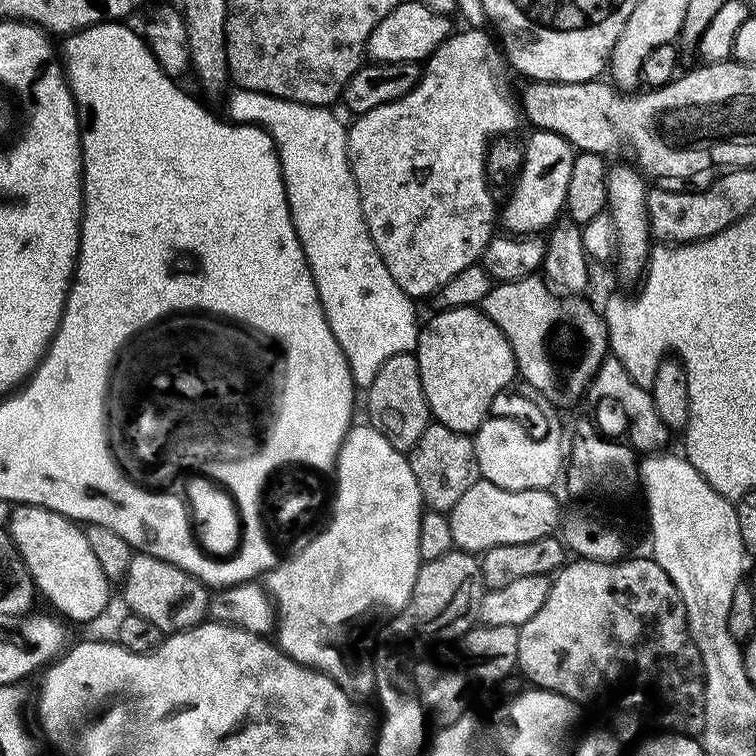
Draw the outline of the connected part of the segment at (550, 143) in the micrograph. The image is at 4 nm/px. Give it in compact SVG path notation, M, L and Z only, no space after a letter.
M539 130L527 137L524 146L524 165L520 177L507 193L508 201L502 204L502 224L512 234L540 234L551 229L564 212L566 185L570 183L570 170L574 166L576 152L572 143L557 132Z

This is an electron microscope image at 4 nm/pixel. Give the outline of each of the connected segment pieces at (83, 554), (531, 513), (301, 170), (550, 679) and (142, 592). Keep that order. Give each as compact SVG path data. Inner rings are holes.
M35 506L13 507L8 522L6 531L24 567L32 575L39 595L52 600L55 611L69 621L98 619L108 604L110 582L106 574L102 574L102 566L98 566L94 550L86 543L84 528L61 512Z
M476 480L446 514L455 547L482 554L494 546L514 546L514 542L534 542L534 538L553 535L562 524L560 500L554 493L546 488L502 490L502 486L494 486L489 480Z
M233 87L231 91L228 96L227 119L237 124L255 124L257 128L268 132L276 143L294 230L310 266L324 317L326 322L330 322L334 338L338 338L338 346L342 346L342 354L346 354L346 362L357 389L366 390L370 382L374 382L378 370L382 370L382 362L394 358L394 354L415 353L421 325L418 320L416 324L413 297L407 296L402 286L398 286L398 282L390 278L390 270L386 270L368 233L362 214L362 202L358 198L358 186L348 164L348 128L328 106L290 102L286 98L262 94L258 90Z
M572 558L565 563L559 572L551 577L552 585L550 594L546 594L546 602L538 609L538 614L530 618L530 622L521 624L518 634L518 665L519 675L524 675L529 680L529 685L542 688L546 692L562 694L568 700L581 706L593 704L602 715L608 719L607 727L621 741L639 741L645 734L679 734L681 736L699 737L704 730L706 722L706 702L704 701L704 659L696 645L696 639L692 637L692 627L688 625L688 611L684 605L682 594L678 586L662 570L662 566L655 558L648 560L611 560L610 562L598 562L597 560L581 560Z
M143 554L133 555L122 581L124 604L131 615L147 618L166 634L195 628L208 616L209 589L186 570Z

